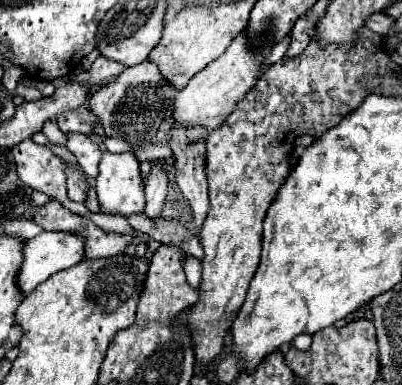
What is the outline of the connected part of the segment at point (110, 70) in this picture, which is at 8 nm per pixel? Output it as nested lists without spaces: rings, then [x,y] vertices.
[[[98,56],[96,62],[92,64],[92,68],[88,72],[78,72],[74,76],[74,80],[86,80],[86,84],[90,84],[90,90],[94,92],[96,88],[100,88],[102,84],[108,84],[110,80],[114,80],[126,66],[122,66],[116,60],[108,60],[104,56]]]

